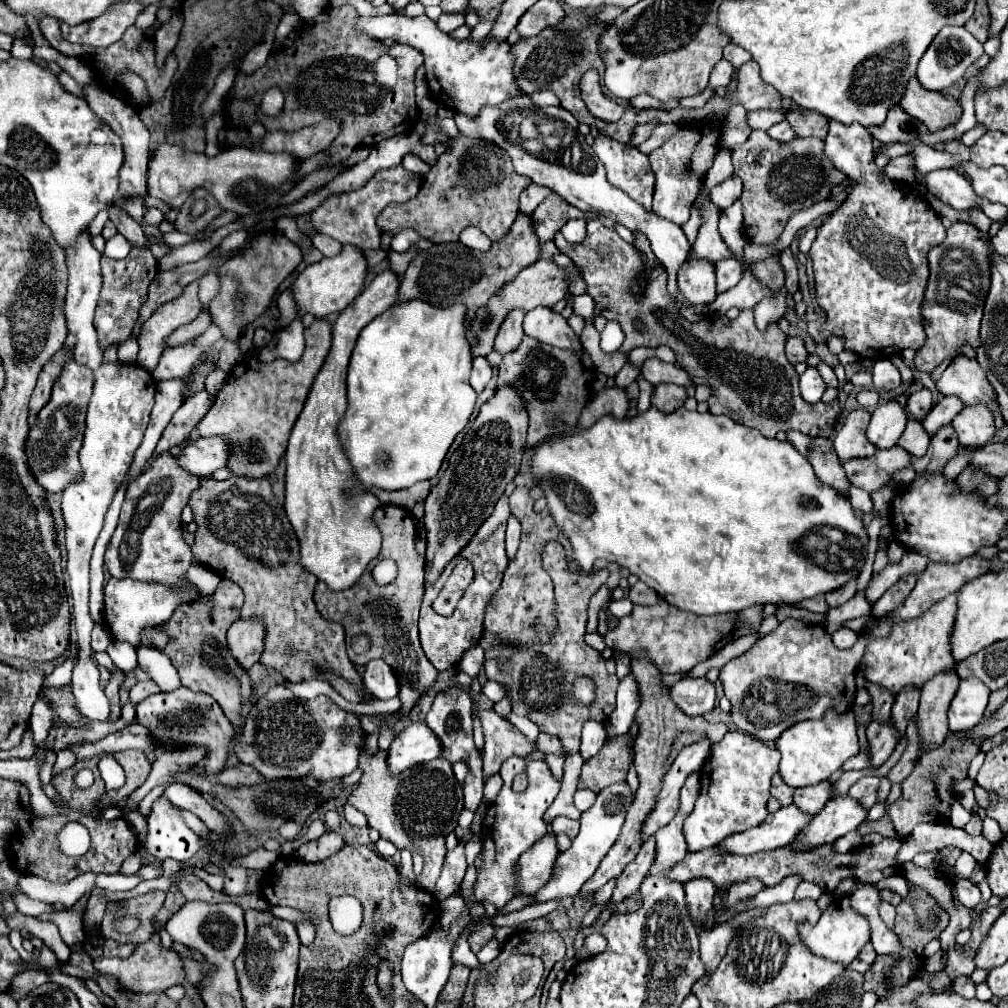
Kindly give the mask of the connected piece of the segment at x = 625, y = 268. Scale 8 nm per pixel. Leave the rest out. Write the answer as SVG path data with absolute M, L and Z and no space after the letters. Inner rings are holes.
M591 220L587 224L587 238L583 242L571 244L561 232L557 232L555 244L559 252L567 254L577 266L581 266L583 280L589 288L587 292L595 298L595 314L623 326L625 342L621 352L631 352L637 346L669 346L675 352L679 366L695 384L711 386L711 414L727 414L739 424L757 428L767 438L775 438L781 430L801 430L807 434L813 426L831 428L837 420L841 412L839 400L833 400L831 404L809 404L801 398L799 374L785 358L787 336L777 324L769 326L767 332L759 332L753 322L753 310L743 310L737 320L705 316L699 324L687 322L681 318L675 300L671 300L667 292L665 266L661 266L659 260L649 264L645 254L633 244L627 244L615 230L601 224L601 220ZM633 282L643 284L641 294L631 290ZM637 320L643 322L643 330L635 326Z

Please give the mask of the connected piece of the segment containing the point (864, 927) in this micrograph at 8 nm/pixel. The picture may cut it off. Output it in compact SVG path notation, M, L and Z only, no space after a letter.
M835 898L833 904L821 914L819 922L815 926L809 924L801 924L799 926L801 932L801 940L805 942L805 946L817 954L817 956L825 956L829 960L841 962L841 964L849 964L853 962L853 958L857 958L861 946L865 946L867 942L871 942L871 930L869 930L869 920L861 918L861 914L857 914L851 906L849 906L849 898Z

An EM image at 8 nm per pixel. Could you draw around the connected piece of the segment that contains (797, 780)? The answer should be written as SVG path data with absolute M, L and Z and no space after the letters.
M827 712L823 720L805 720L797 722L789 730L785 730L775 746L781 752L781 764L779 764L779 774L781 778L793 786L793 788L803 788L803 786L815 786L827 778L831 778L847 758L855 756L859 752L859 740L857 740L857 728L855 728L855 718L853 714L835 714Z

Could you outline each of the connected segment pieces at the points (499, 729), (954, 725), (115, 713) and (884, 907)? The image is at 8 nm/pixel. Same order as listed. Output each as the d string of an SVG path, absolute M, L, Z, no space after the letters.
M479 712L483 730L485 730L485 748L483 748L483 774L495 774L501 768L501 762L511 756L527 758L537 750L537 742L531 742L517 726L501 718L497 712Z
M967 678L961 680L959 690L949 706L949 728L951 732L973 728L977 722L981 722L985 706L989 700L989 690L981 680Z
M121 670L111 672L110 680L104 688L111 703L111 713L109 714L111 722L115 722L115 720L121 718L121 714L119 714L121 712L121 706L119 706L119 689L121 684L123 684L123 678L125 678L125 674Z
M881 902L881 906L879 906L879 914L881 914L885 926L887 926L889 930L893 930L893 922L895 922L895 908L893 908L891 904L887 904L887 902Z

